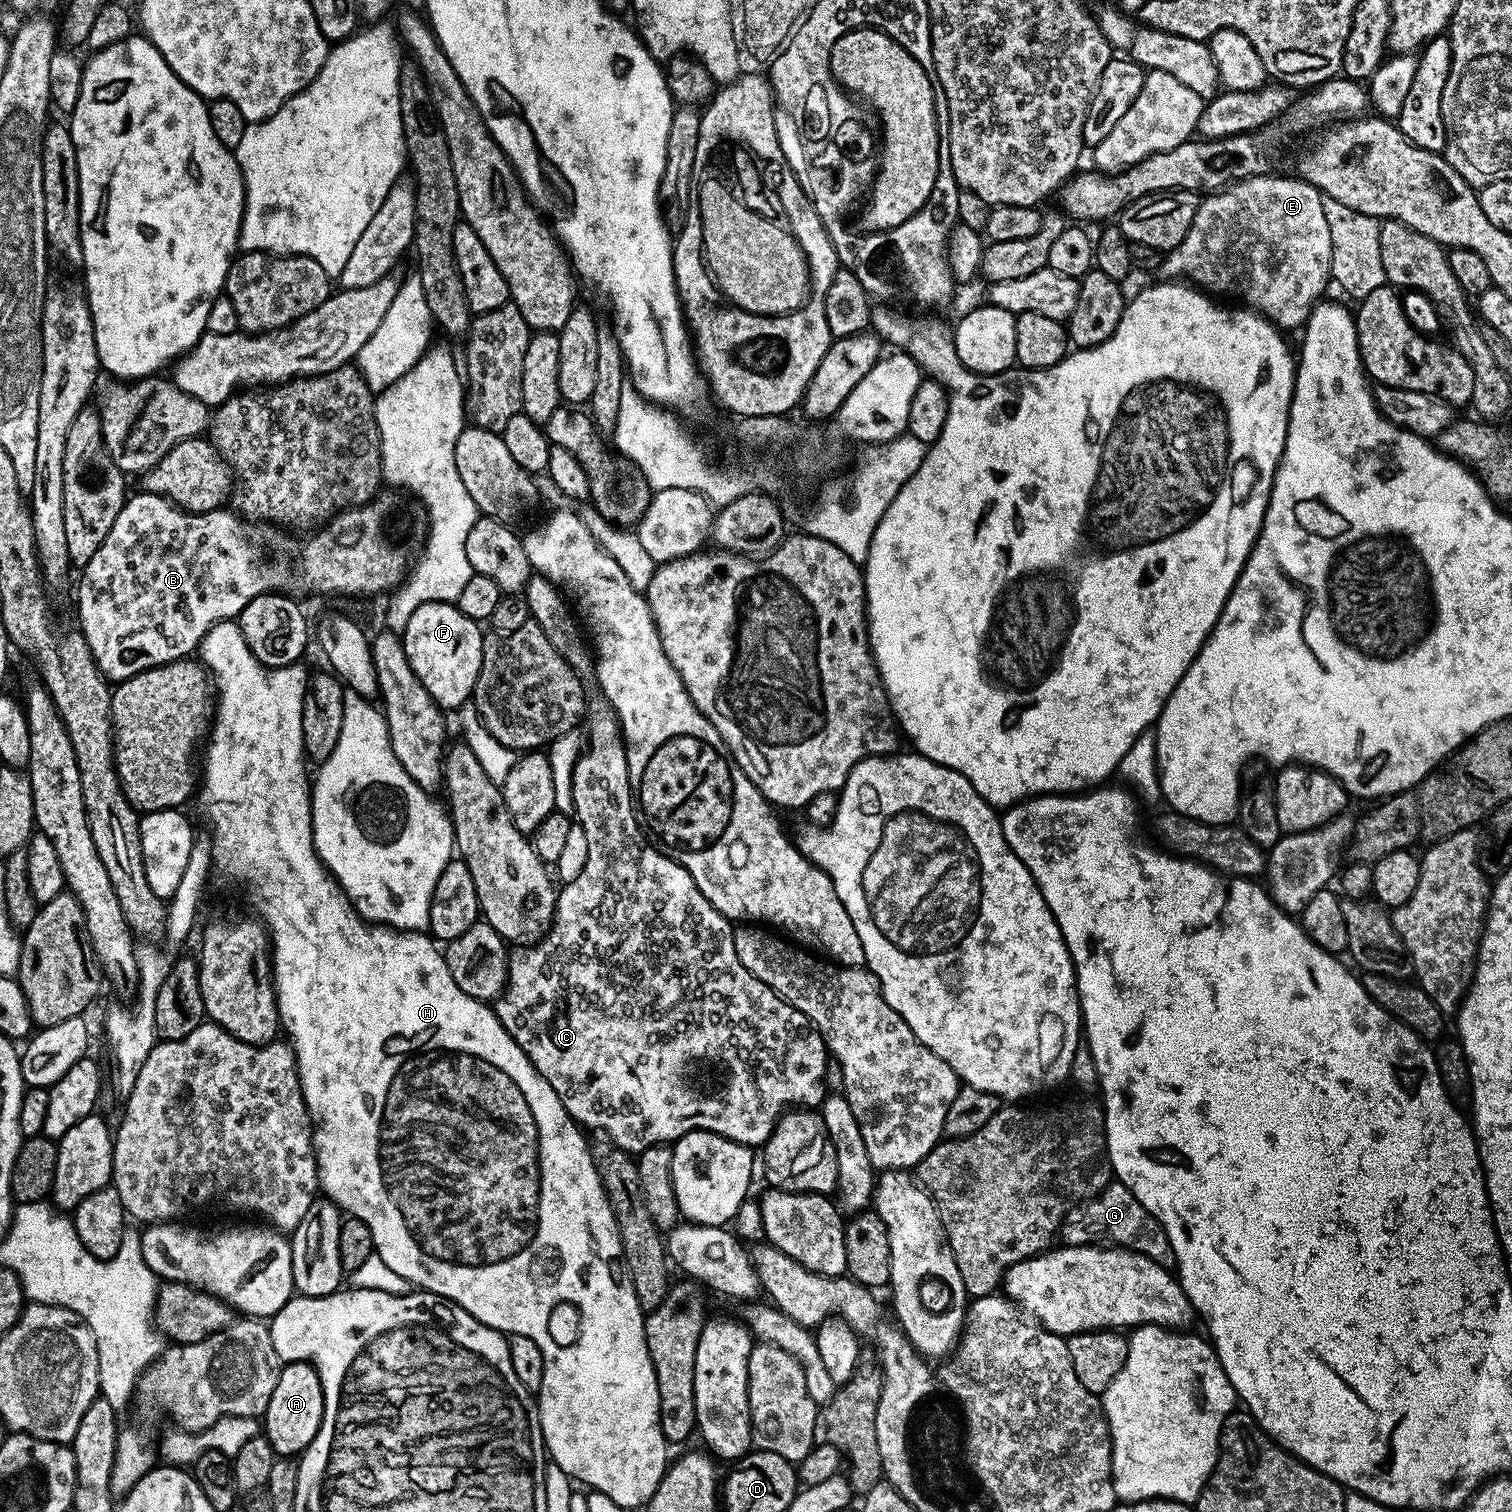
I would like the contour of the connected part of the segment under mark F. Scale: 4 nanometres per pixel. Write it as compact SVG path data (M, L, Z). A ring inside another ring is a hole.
M443 600L442 602L426 602L410 614L410 622L406 622L402 633L406 658L410 662L410 670L426 686L430 698L439 704L441 709L460 708L472 699L472 691L478 682L478 670L482 670L482 650L484 649L485 633L480 632L481 625L475 620L466 618L462 610L458 610L455 603Z

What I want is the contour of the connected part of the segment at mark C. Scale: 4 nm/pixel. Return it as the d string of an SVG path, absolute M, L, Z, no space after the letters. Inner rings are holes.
M597 698L593 704L591 701L587 705L587 724L586 747L577 759L572 775L572 812L575 823L586 830L586 866L582 874L574 878L574 882L559 889L556 914L544 939L539 944L517 947L509 955L508 984L499 1000L495 1001L495 1014L510 1038L514 1038L526 1058L530 1058L538 1074L550 1082L568 1115L585 1129L604 1128L603 1135L624 1152L639 1154L655 1144L671 1145L681 1140L687 1132L713 1132L739 1144L763 1146L770 1138L776 1121L793 1106L812 1110L823 1105L826 1095L824 1075L826 1062L830 1059L828 1045L809 1024L806 1014L786 1003L773 988L766 986L766 982L754 978L754 974L750 974L750 970L738 962L738 950L734 950L732 937L733 921L710 906L702 890L698 890L694 878L690 878L690 874L678 861L671 860L659 847L651 848L644 841L645 833L638 819L638 809L632 799L632 787L628 781L628 759L620 721L607 700Z

